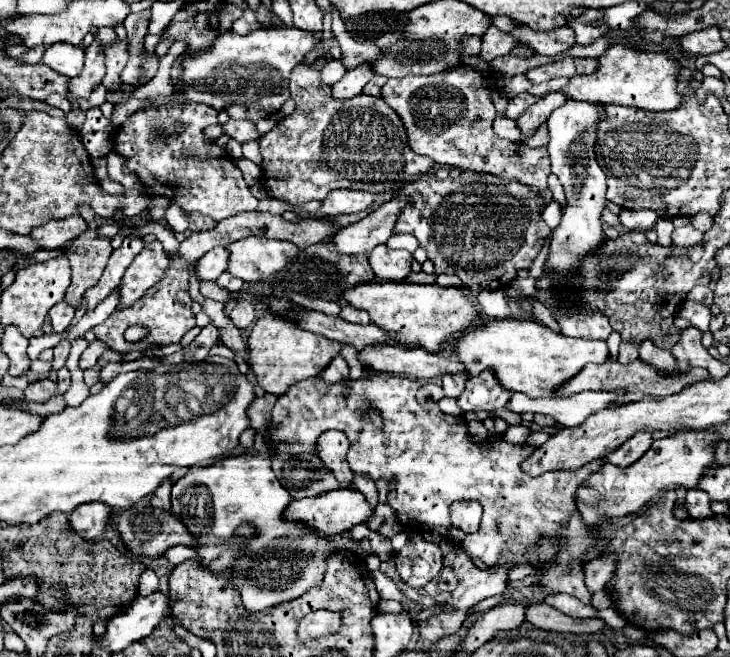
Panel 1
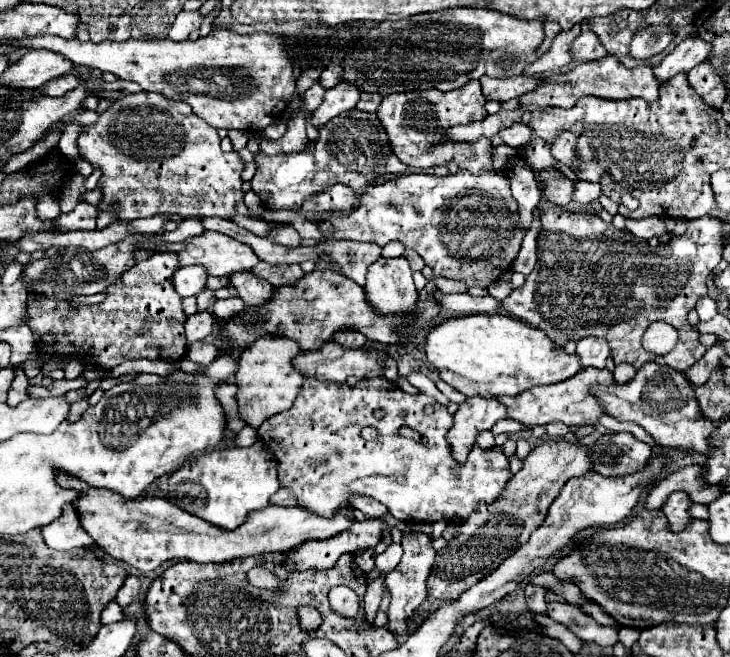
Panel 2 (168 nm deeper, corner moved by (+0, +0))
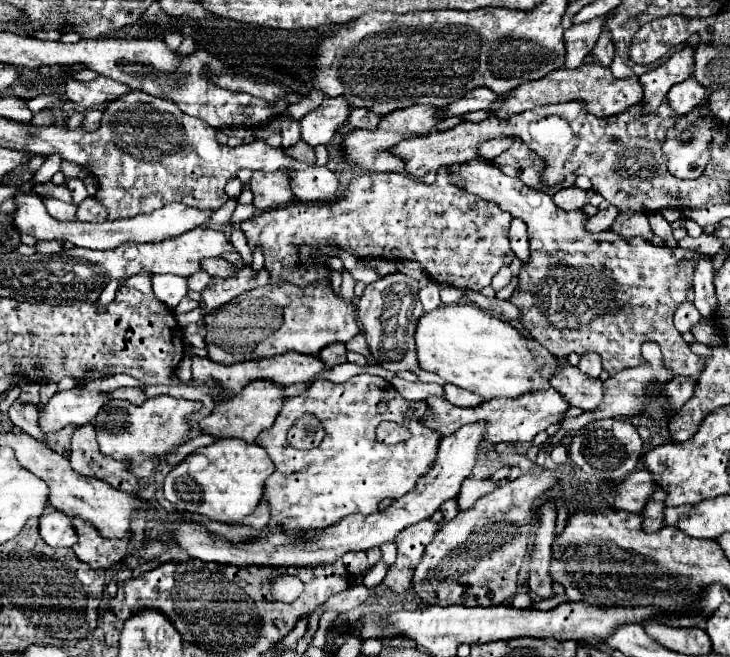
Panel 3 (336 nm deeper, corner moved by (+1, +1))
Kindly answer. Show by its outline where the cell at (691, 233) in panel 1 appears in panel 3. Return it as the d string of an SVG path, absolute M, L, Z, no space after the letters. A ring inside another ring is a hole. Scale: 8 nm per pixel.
M619 212L615 222L611 224L611 232L615 232L621 238L641 236L645 240L653 240L655 236L643 212Z

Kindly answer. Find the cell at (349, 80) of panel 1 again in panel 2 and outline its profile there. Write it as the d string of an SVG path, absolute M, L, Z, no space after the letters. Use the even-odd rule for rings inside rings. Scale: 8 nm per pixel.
M340 81L338 85L334 85L332 89L326 91L322 105L314 111L312 123L314 123L316 127L324 125L326 121L330 121L332 117L340 115L342 111L356 107L358 99L360 99L360 89L358 89L358 85L348 83L348 81Z

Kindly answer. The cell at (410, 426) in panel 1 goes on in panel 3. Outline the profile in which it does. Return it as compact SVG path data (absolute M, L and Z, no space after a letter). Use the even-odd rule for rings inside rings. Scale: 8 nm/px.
M357 374L347 382L335 384L331 380L317 380L311 388L295 398L287 398L275 424L263 430L255 444L263 446L275 462L275 472L263 486L263 500L271 508L269 528L279 526L287 536L305 538L311 532L319 532L335 526L349 514L373 514L385 498L399 498L415 488L419 476L435 462L439 448L439 434L423 428L417 414L425 414L429 408L425 402L409 402L397 392L371 388L371 374ZM385 402L387 412L379 414L377 404ZM415 410L411 418L403 414ZM303 412L315 414L327 434L323 442L313 450L295 450L287 442L287 430L301 418ZM383 420L397 422L411 432L411 438L395 446L385 446L375 440L375 430Z

